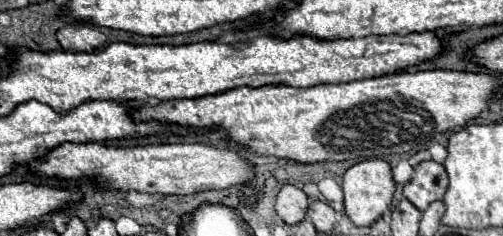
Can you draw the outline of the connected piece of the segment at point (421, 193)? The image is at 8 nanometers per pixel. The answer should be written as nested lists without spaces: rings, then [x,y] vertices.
[[[422,161],[416,167],[416,177],[404,185],[404,197],[424,211],[432,201],[444,197],[448,189],[448,175],[442,163],[436,161]]]

